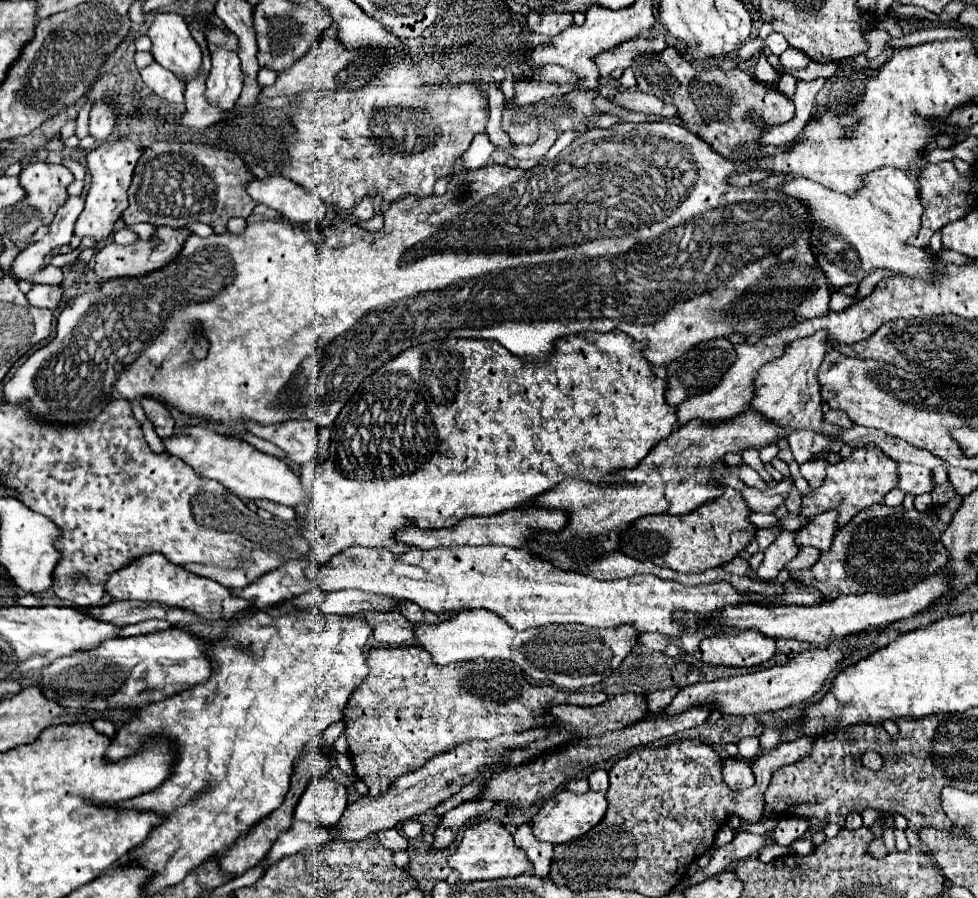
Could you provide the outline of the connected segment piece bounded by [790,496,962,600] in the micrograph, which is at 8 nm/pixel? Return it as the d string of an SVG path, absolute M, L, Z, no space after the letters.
M956 496L944 506L930 506L926 512L888 508L886 504L874 504L864 512L858 512L846 526L842 526L828 552L820 554L816 566L800 572L790 572L790 578L818 588L826 600L836 600L848 594L896 594L916 582L924 580L928 574L944 568L950 560L940 536L952 522L952 516L960 508L962 498Z

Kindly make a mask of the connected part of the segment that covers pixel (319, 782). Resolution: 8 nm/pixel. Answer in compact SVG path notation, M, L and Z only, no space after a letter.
M314 778L300 804L296 806L296 820L314 824L314 826L332 826L338 824L344 808L348 806L348 788L330 778Z

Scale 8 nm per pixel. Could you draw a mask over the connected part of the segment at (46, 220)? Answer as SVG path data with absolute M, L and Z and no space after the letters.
M28 162L24 168L22 168L22 172L20 172L20 186L24 188L24 192L26 192L26 196L24 196L24 204L28 204L28 206L32 206L34 210L24 210L24 212L12 212L10 216L12 218L4 218L4 232L12 232L15 230L16 233L21 234L21 238L28 239L32 236L32 234L38 229L40 225L48 226L50 224L50 220L56 216L56 210L68 200L68 192L66 192L66 188L72 184L72 180L74 180L74 176L72 176L72 172L66 168L66 166L62 166L62 164L48 164L48 162Z

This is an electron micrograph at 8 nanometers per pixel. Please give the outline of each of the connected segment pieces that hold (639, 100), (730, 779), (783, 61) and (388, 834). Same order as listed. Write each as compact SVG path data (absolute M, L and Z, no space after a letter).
M632 88L618 90L618 94L612 96L610 102L616 104L616 106L622 106L626 110L632 110L632 112L656 114L656 116L662 116L662 118L672 118L676 114L674 106L668 106L662 100L658 100L656 96L650 96L650 94L632 90Z
M724 758L722 760L722 776L724 776L724 782L732 790L744 790L754 784L752 768L742 758Z
M788 48L782 56L780 56L780 66L782 70L778 74L786 74L788 70L804 70L808 66L808 56L804 56L804 52Z
M388 828L376 834L380 838L380 844L392 852L404 852L408 848L408 840L396 830L396 828Z

